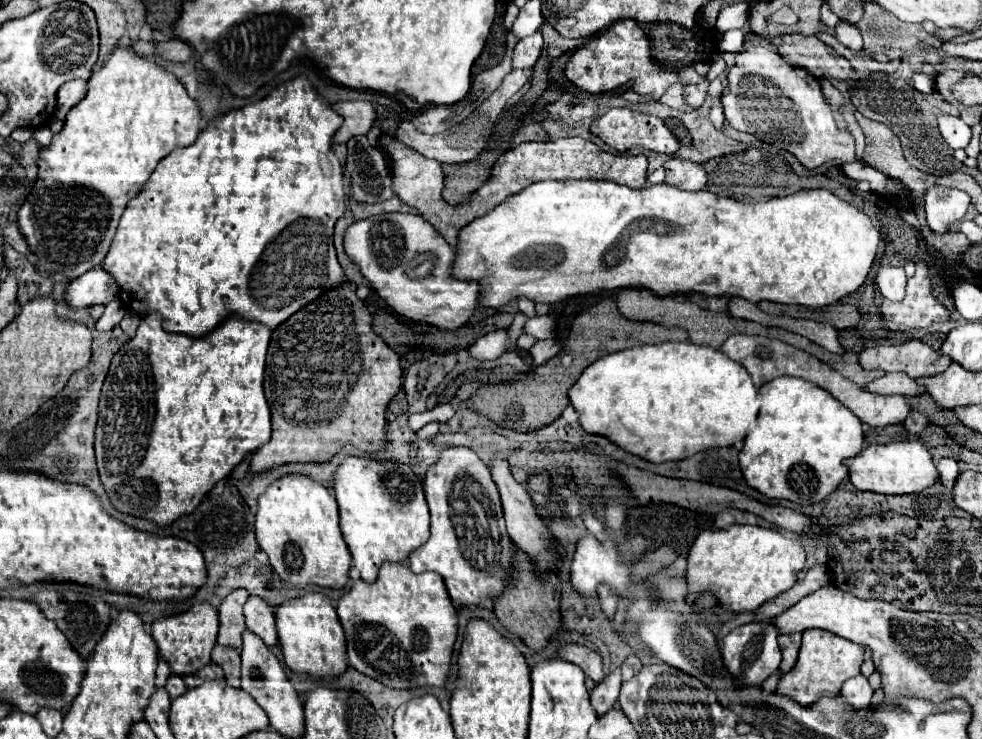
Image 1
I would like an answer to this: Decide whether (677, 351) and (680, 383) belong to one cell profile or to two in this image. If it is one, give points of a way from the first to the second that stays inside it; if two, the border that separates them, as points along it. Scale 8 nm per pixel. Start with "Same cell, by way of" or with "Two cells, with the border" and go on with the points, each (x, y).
Same cell, by way of (675, 367)

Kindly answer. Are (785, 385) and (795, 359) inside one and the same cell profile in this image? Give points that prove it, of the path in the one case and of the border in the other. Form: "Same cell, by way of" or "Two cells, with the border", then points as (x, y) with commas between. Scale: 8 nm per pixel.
Two cells, with the border (758, 387), (779, 376), (796, 376), (814, 382), (838, 400)

